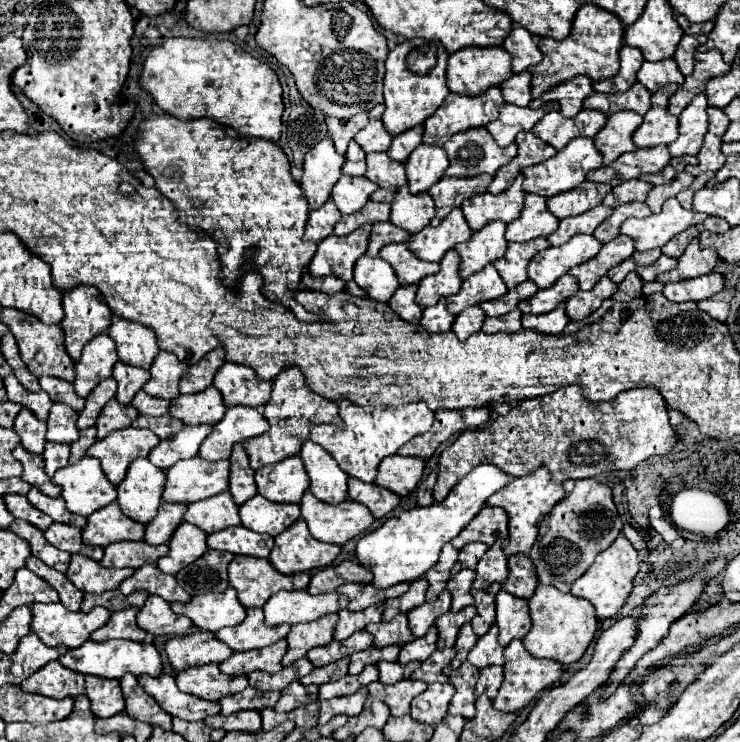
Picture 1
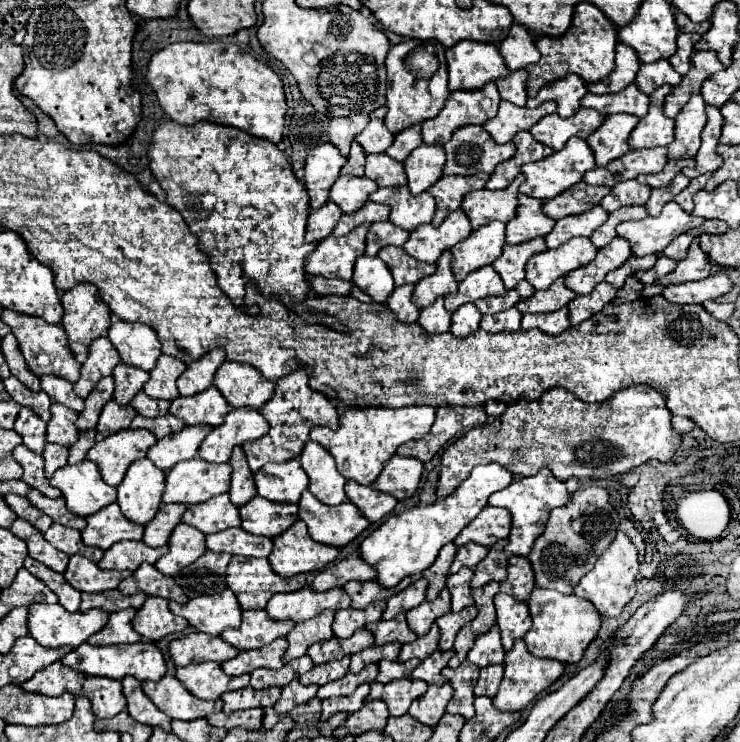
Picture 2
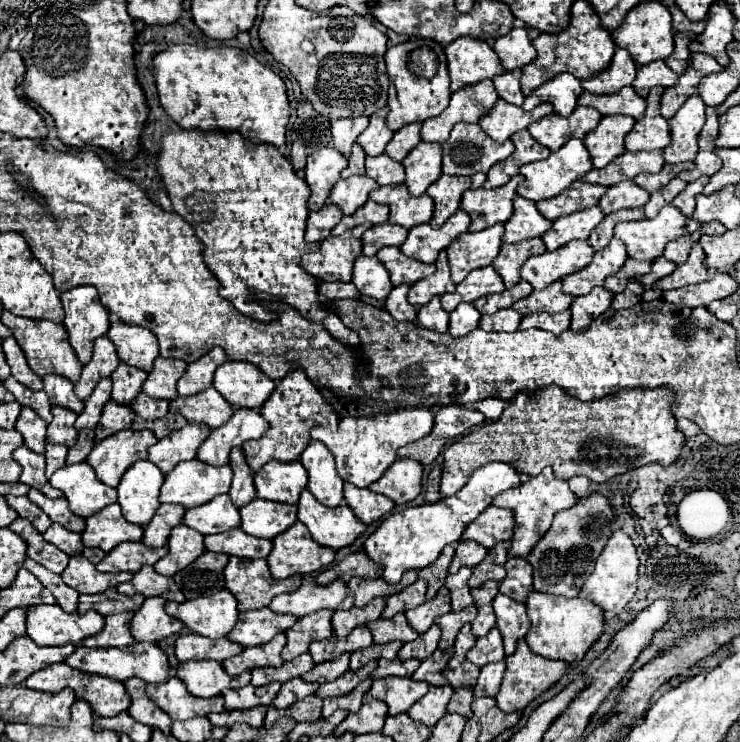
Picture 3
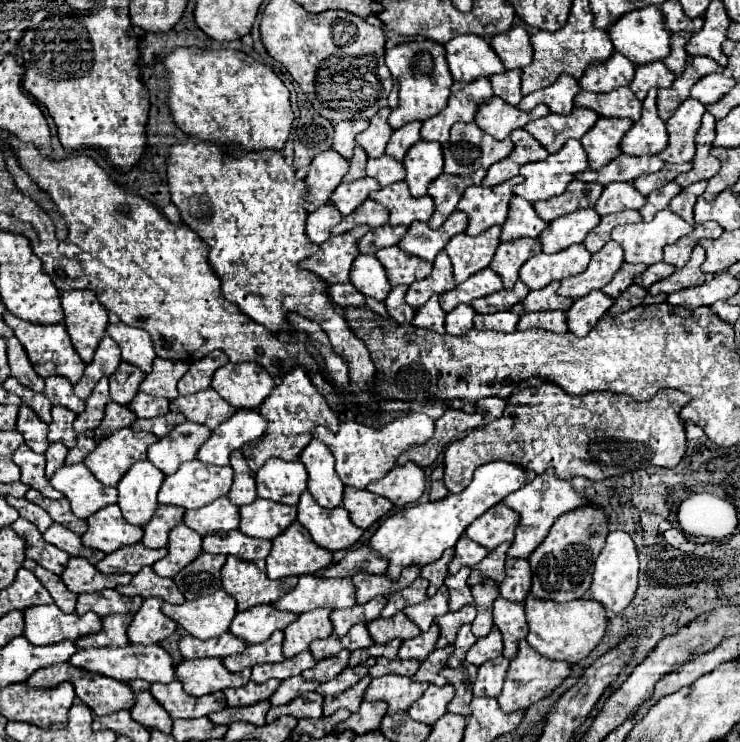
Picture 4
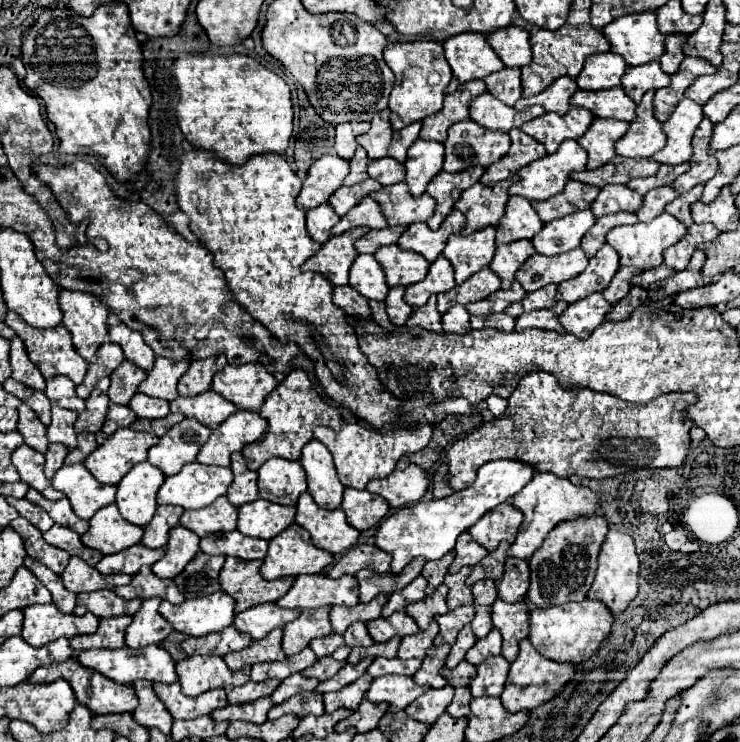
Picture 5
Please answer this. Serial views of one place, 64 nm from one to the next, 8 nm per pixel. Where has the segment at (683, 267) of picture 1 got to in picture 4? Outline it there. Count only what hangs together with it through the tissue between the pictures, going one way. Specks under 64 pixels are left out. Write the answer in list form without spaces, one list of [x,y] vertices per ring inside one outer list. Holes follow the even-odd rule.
[[[696,246],[694,252],[692,252],[690,262],[684,268],[676,270],[672,276],[668,276],[668,278],[652,284],[648,288],[648,294],[654,294],[654,296],[656,294],[672,294],[672,292],[678,292],[682,288],[692,288],[692,286],[704,284],[706,282],[706,276],[700,270],[702,262],[704,262],[704,248],[702,246]]]

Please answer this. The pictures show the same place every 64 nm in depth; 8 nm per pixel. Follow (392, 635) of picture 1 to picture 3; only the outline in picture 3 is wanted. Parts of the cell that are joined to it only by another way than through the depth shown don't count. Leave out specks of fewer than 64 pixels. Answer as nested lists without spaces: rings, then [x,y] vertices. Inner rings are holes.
[[[404,612],[396,614],[390,620],[378,618],[378,620],[370,622],[368,628],[370,628],[376,644],[386,644],[386,642],[392,642],[392,640],[410,642],[410,640],[416,640],[416,636],[418,636],[418,632],[408,624]]]

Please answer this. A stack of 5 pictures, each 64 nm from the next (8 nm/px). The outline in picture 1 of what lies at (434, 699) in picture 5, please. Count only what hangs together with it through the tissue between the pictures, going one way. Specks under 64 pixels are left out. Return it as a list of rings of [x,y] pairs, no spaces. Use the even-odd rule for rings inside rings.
[[[438,682],[428,684],[426,692],[412,700],[410,716],[418,722],[436,726],[448,712],[448,704],[452,696],[454,696],[454,688],[448,682],[446,684],[438,684]]]

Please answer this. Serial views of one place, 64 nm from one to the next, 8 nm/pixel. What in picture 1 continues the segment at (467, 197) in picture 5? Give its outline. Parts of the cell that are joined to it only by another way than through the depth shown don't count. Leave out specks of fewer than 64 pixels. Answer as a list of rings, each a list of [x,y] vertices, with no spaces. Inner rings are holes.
[[[518,174],[514,184],[500,194],[482,192],[482,194],[474,194],[474,196],[466,198],[460,208],[462,208],[470,228],[476,232],[492,220],[502,220],[506,224],[516,220],[524,206],[522,182],[524,182],[524,176]]]

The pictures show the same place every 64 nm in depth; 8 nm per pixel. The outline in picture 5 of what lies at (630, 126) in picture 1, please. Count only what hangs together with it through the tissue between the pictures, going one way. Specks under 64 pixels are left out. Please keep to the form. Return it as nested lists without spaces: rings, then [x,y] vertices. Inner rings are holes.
[[[594,118],[590,128],[584,136],[580,136],[576,142],[588,152],[588,170],[596,170],[608,160],[616,156],[614,144],[618,138],[622,138],[628,130],[628,122],[622,120],[610,120],[610,118]]]

